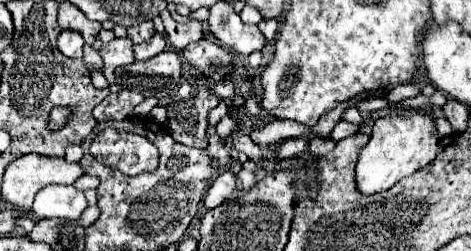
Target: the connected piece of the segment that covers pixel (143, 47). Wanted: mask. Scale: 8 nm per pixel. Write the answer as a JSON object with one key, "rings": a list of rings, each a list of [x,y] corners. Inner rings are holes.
{"rings":[[[155,34],[151,40],[143,42],[143,44],[135,44],[133,50],[135,50],[135,58],[137,60],[149,60],[153,56],[157,56],[159,52],[165,50],[165,38],[161,34]]]}

